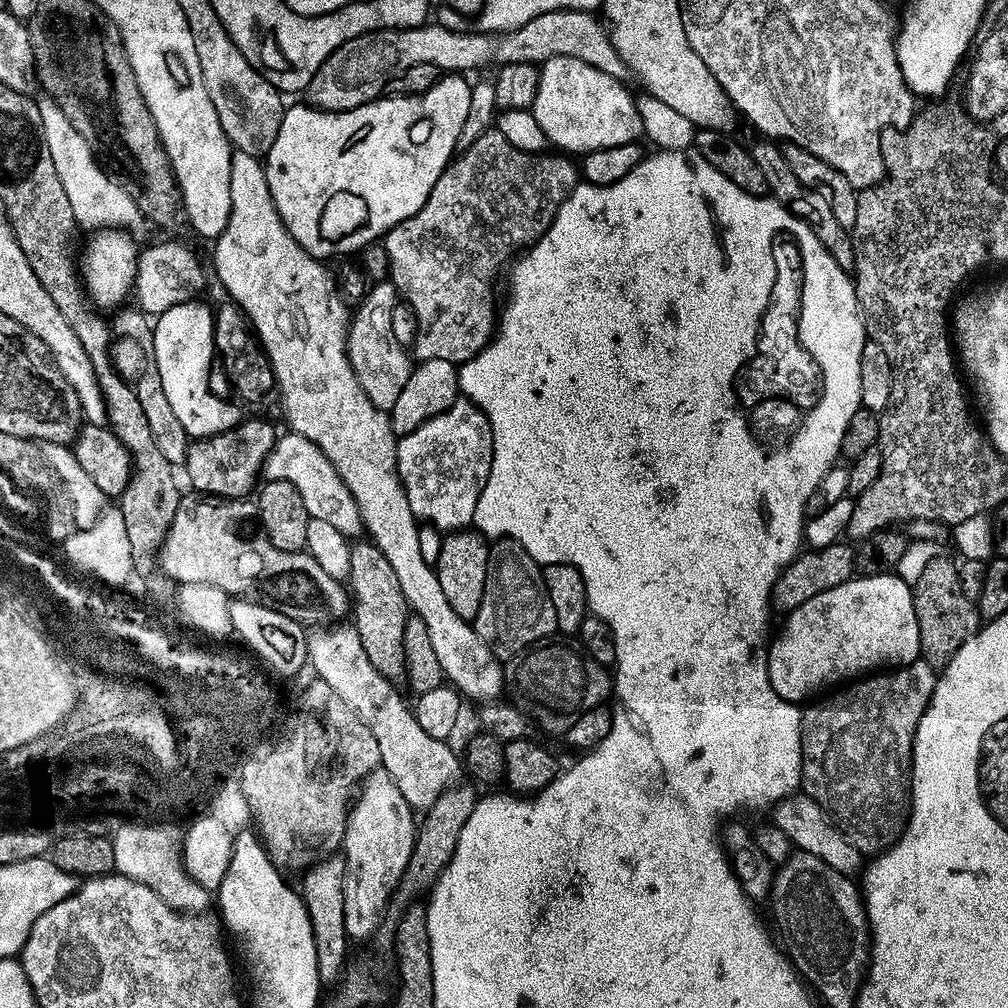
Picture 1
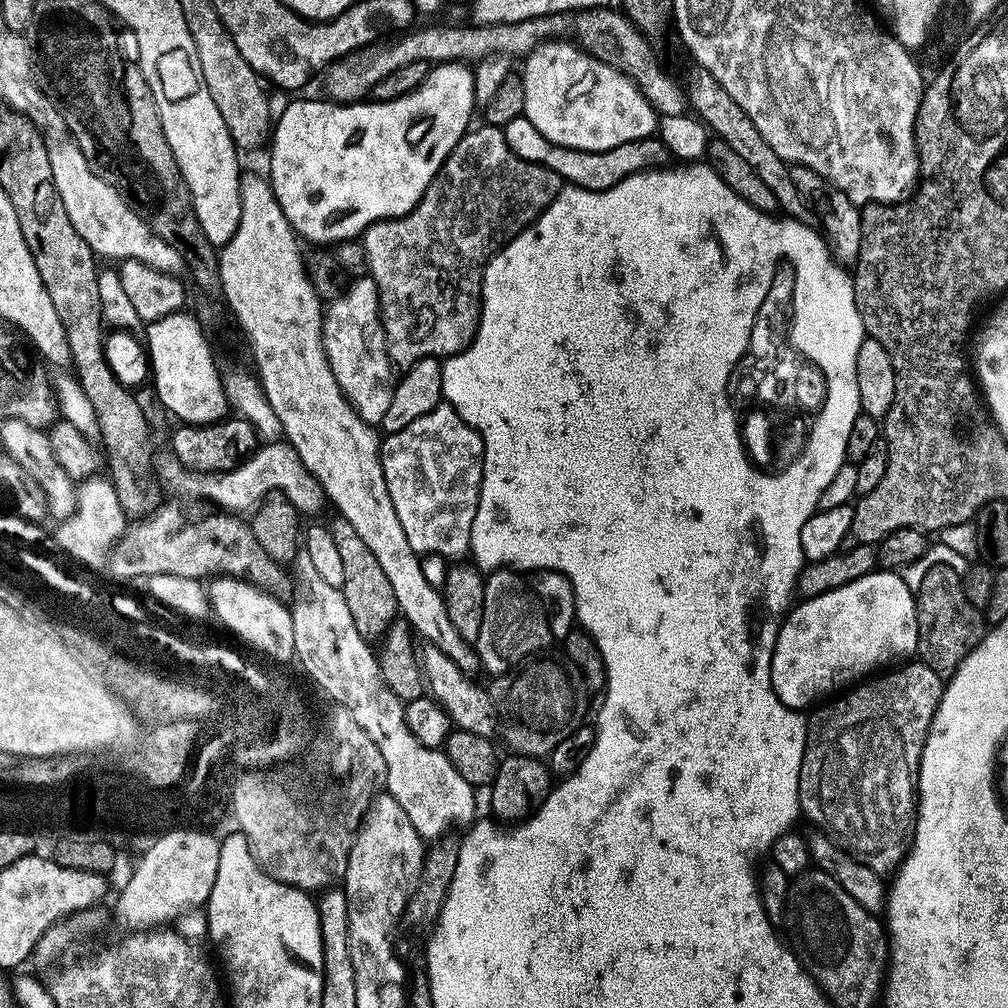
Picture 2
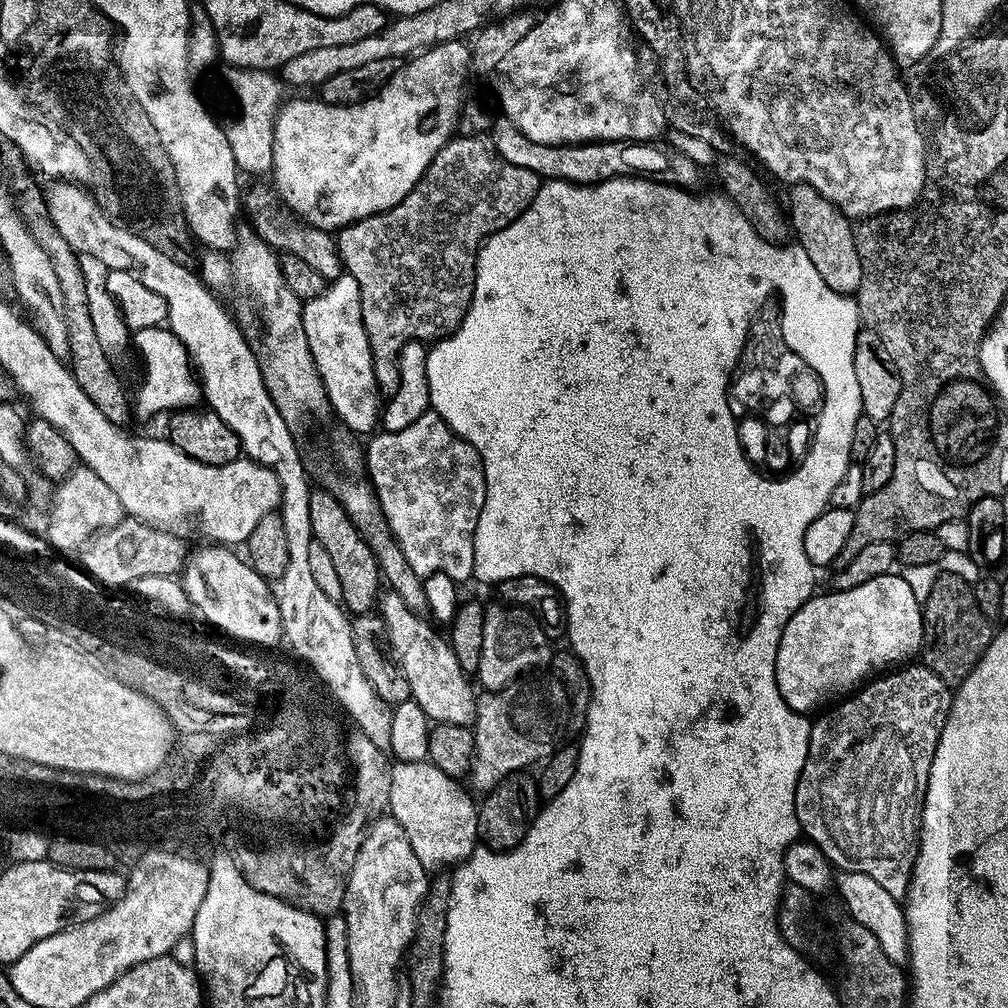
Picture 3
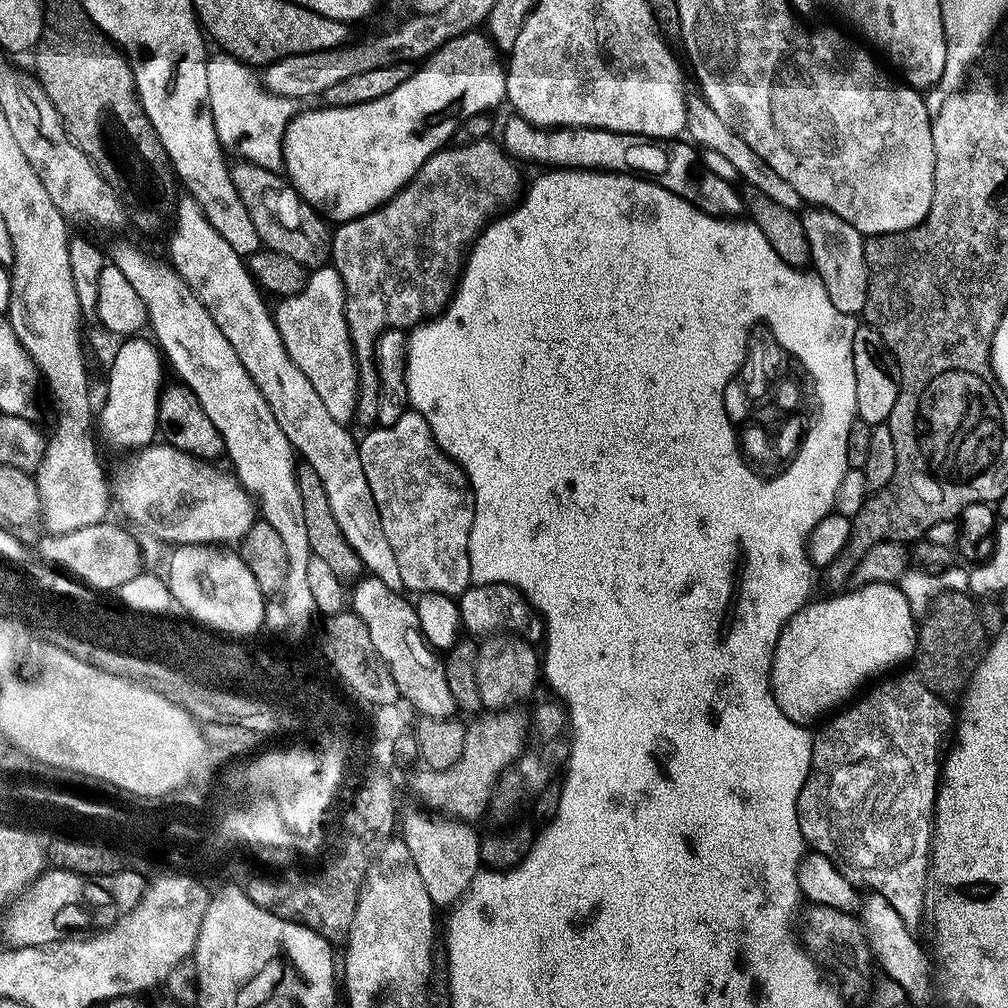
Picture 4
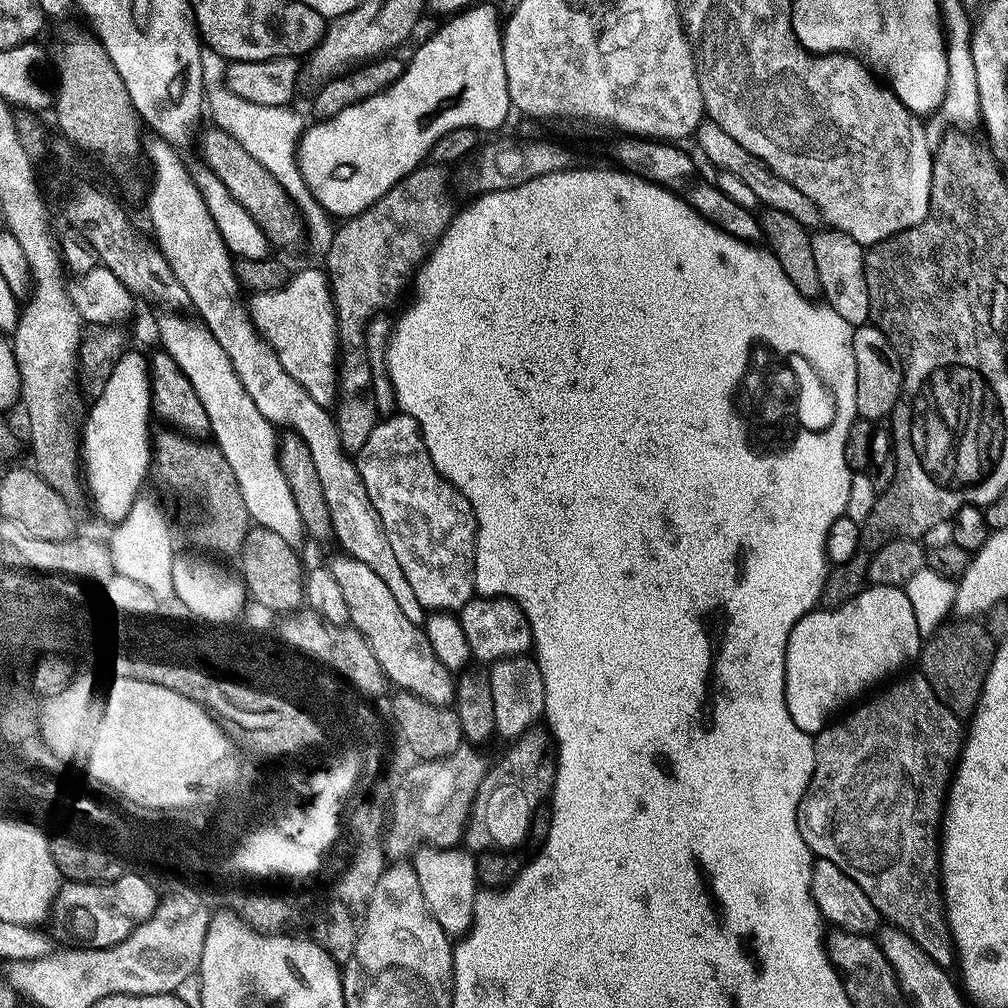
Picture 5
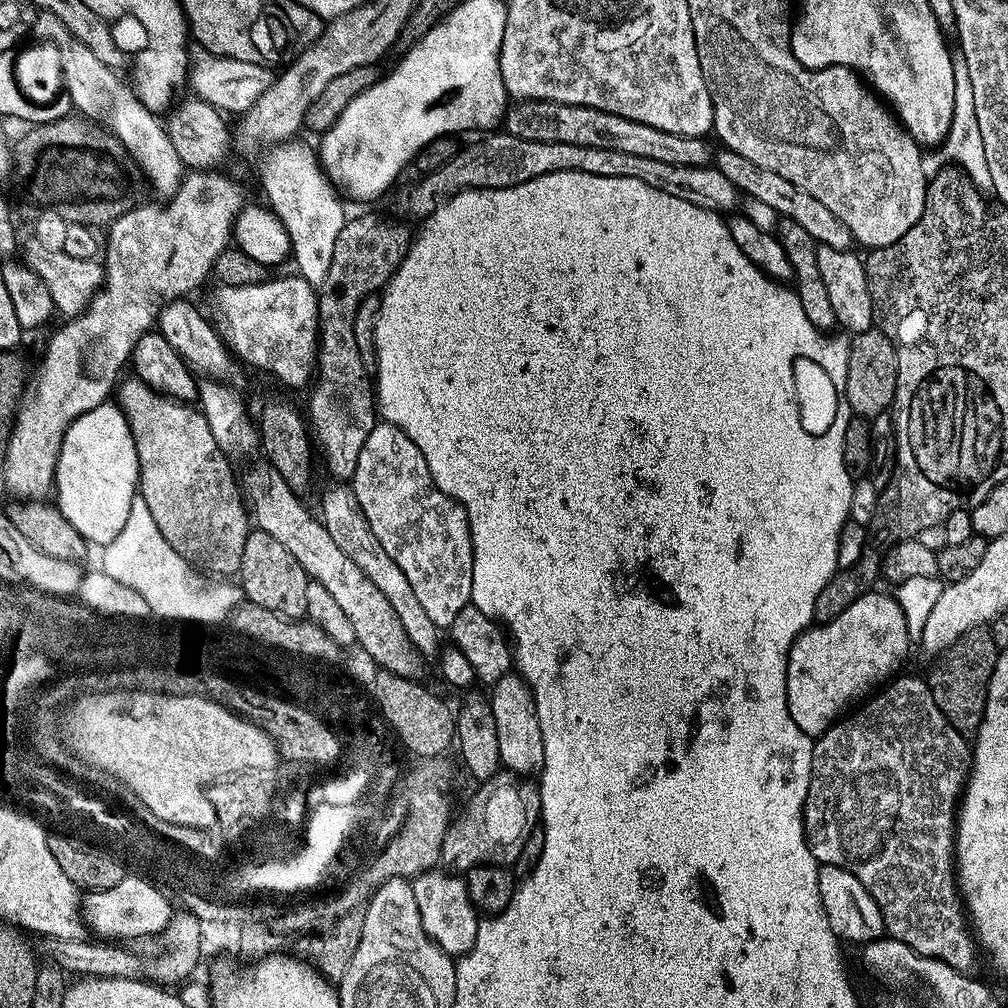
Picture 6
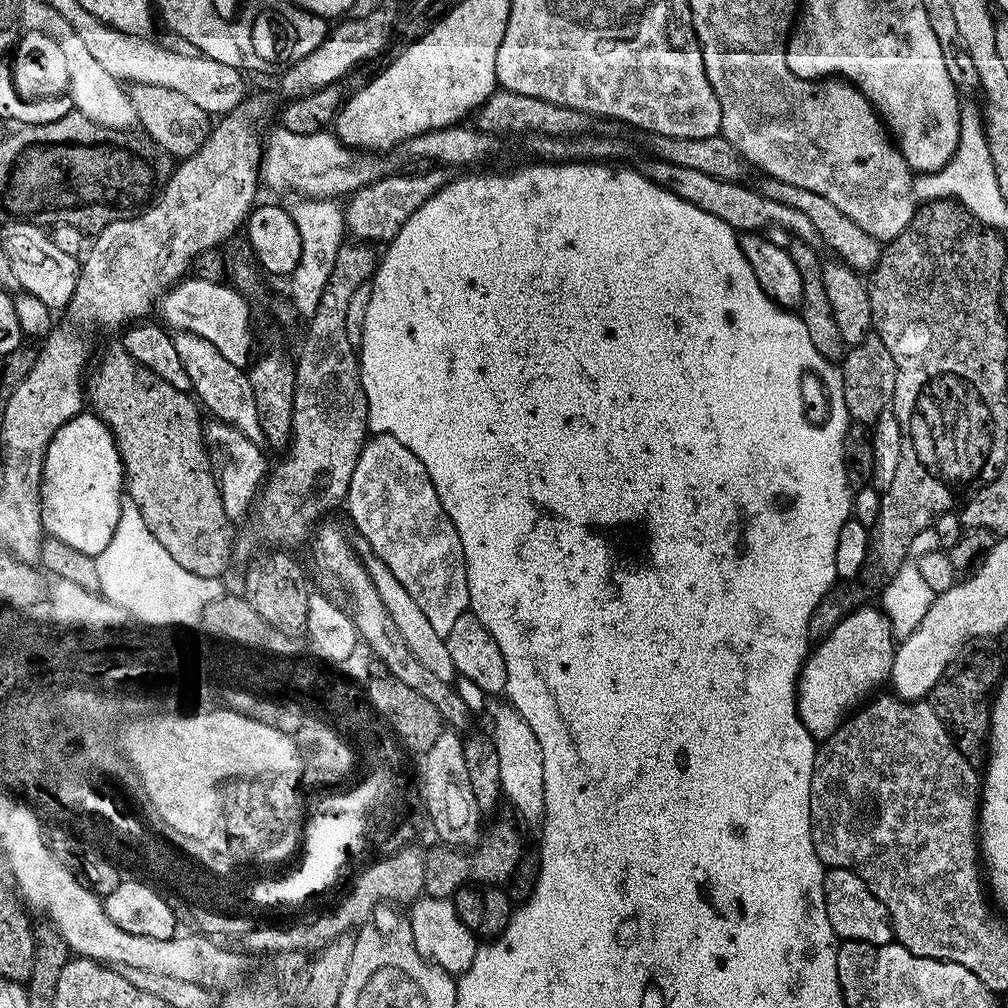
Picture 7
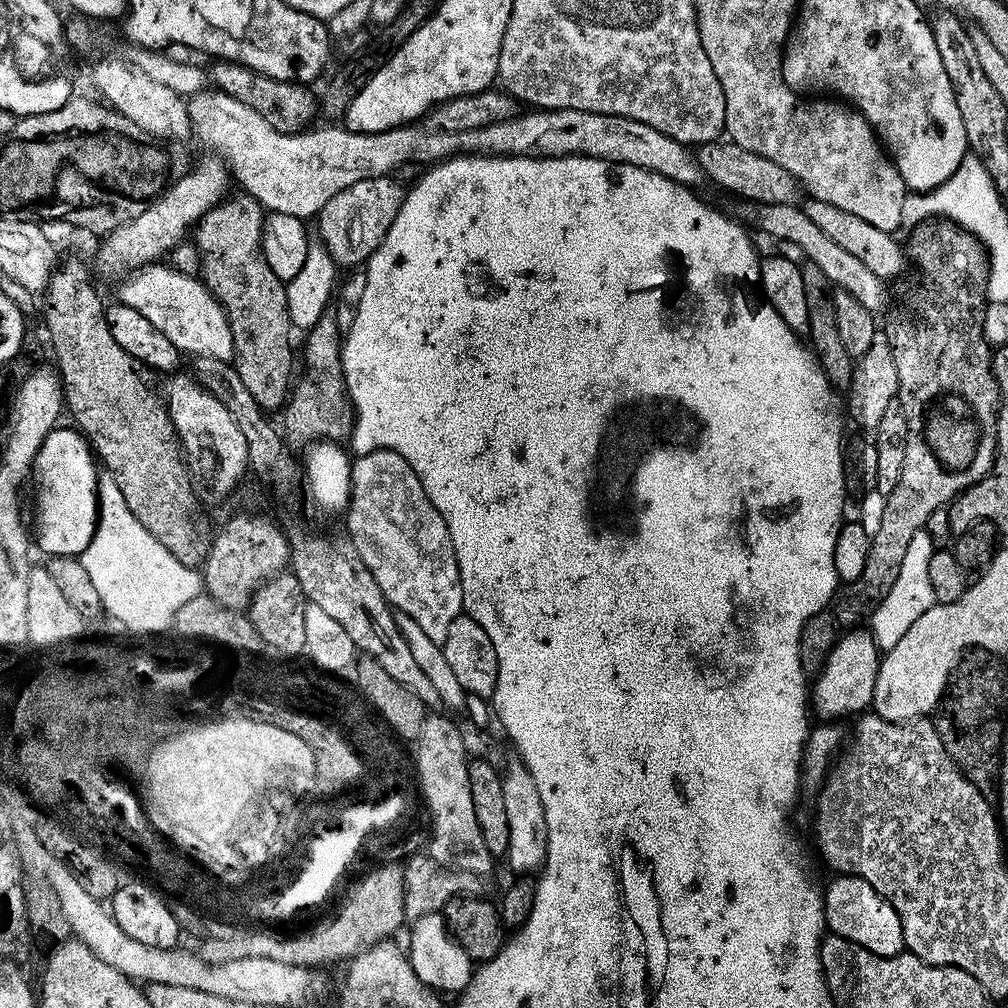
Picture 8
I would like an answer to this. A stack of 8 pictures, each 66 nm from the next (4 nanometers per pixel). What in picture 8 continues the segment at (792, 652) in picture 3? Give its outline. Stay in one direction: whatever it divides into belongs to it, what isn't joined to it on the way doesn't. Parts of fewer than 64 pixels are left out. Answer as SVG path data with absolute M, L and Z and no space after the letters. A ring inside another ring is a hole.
M849 630L837 640L830 654L815 677L816 685L810 688L810 704L828 722L839 721L839 716L863 713L872 703L872 691L882 659L881 649L876 647L876 639L871 631Z

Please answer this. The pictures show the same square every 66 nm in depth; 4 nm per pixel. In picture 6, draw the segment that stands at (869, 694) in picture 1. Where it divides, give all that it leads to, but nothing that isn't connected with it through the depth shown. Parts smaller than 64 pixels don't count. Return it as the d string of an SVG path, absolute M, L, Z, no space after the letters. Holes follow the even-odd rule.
M904 676L895 680L880 690L885 692L877 691L864 702L869 704L861 703L853 716L845 715L815 737L812 777L804 803L804 838L817 864L842 866L866 886L880 903L891 939L902 942L917 956L929 956L968 972L976 964L978 941L956 883L955 854L958 805L968 783L972 750L969 741L964 741L965 733L954 730L946 714L938 710L927 679Z

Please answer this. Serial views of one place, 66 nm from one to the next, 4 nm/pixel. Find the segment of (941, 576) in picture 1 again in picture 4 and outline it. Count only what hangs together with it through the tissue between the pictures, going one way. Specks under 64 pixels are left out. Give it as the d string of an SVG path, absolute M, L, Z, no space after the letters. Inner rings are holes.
M945 590L937 596L936 601L923 617L916 637L916 655L914 664L917 664L919 675L928 685L939 692L945 698L959 697L968 691L968 685L972 682L972 676L976 668L984 658L984 653L990 643L990 632L984 629L984 620L976 609L977 601L964 590Z

